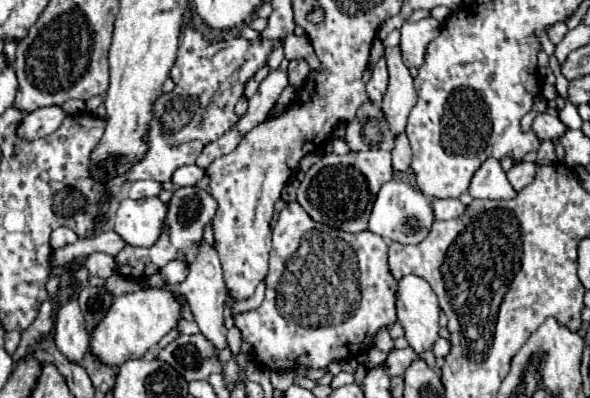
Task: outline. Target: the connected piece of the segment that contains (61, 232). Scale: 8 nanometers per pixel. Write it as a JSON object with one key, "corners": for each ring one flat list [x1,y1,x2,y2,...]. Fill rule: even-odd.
{"corners":[[58,227,50,235,50,245,52,245,52,249,58,249,58,247,64,247,68,243,74,243,76,239,78,239,78,235,70,227]]}

